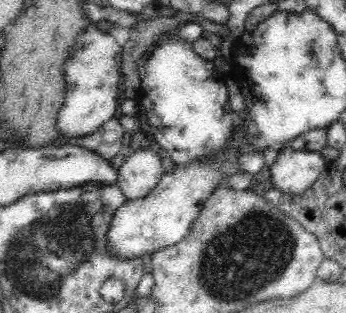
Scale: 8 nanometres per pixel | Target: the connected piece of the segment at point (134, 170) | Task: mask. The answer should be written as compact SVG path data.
M154 150L132 152L117 171L117 186L128 201L148 195L164 175L160 156Z

